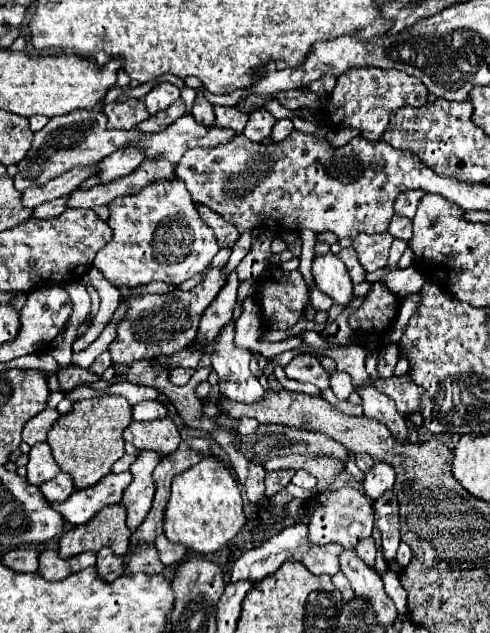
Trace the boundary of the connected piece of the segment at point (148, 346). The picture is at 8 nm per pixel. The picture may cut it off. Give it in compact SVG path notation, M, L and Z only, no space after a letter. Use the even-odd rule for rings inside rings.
M210 268L206 278L192 290L184 292L166 292L166 294L130 294L128 300L128 314L118 326L118 336L110 344L110 354L114 364L132 364L138 360L156 360L162 354L174 354L178 350L188 348L198 330L198 322L202 312L208 304L216 298L220 288L226 284L220 268Z

